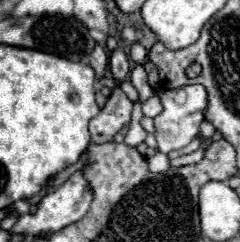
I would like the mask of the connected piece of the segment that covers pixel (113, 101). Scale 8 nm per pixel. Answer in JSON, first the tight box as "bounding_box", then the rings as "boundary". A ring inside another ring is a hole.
{"bounding_box":[90,87,132,143],"boundary":[[[120,87],[112,91],[108,97],[104,109],[90,121],[90,137],[92,143],[108,143],[114,139],[114,135],[130,123],[132,113],[132,101],[124,95]]]}

